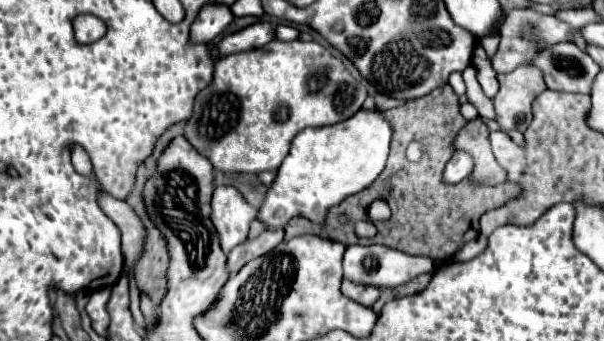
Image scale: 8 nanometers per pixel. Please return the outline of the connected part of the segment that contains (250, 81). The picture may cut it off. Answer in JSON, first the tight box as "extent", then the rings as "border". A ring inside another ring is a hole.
{"extent":[185,40,367,172],"border":[[[273,40],[269,42],[265,48],[257,48],[257,50],[249,50],[249,52],[239,52],[239,54],[231,54],[231,56],[223,56],[217,64],[215,64],[215,72],[213,72],[213,84],[209,90],[199,92],[199,96],[195,98],[195,106],[193,106],[193,118],[185,122],[185,138],[205,156],[211,160],[211,164],[215,166],[215,170],[221,172],[265,172],[265,170],[275,170],[281,166],[283,158],[289,154],[289,146],[291,140],[309,126],[327,126],[327,124],[337,124],[343,122],[347,118],[351,118],[355,112],[361,110],[363,102],[367,98],[367,88],[351,76],[351,72],[345,68],[345,64],[335,58],[329,50],[323,50],[321,44],[317,42],[303,42],[303,40],[295,40],[295,42],[281,42],[281,40]],[[305,58],[313,58],[313,64],[307,66]]]}

